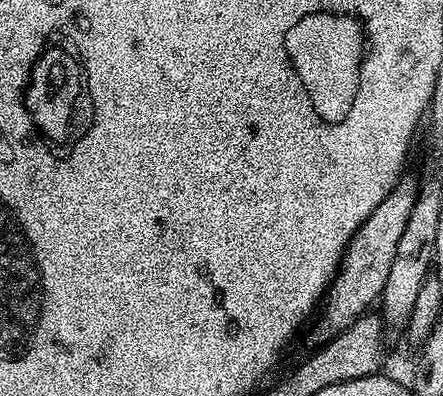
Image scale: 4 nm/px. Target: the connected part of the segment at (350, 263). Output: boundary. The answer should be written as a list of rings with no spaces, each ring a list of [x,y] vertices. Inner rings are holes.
[[[397,179],[382,205],[378,205],[378,209],[374,209],[374,213],[370,213],[370,217],[366,217],[366,221],[362,221],[360,228],[352,235],[340,259],[340,266],[336,268],[336,278],[328,284],[324,293],[320,320],[316,323],[316,331],[321,335],[321,340],[327,341],[350,329],[350,325],[354,325],[354,321],[358,321],[371,308],[368,306],[381,298],[390,274],[390,265],[397,252],[398,241],[405,232],[411,209],[415,205],[417,188],[416,179]]]

